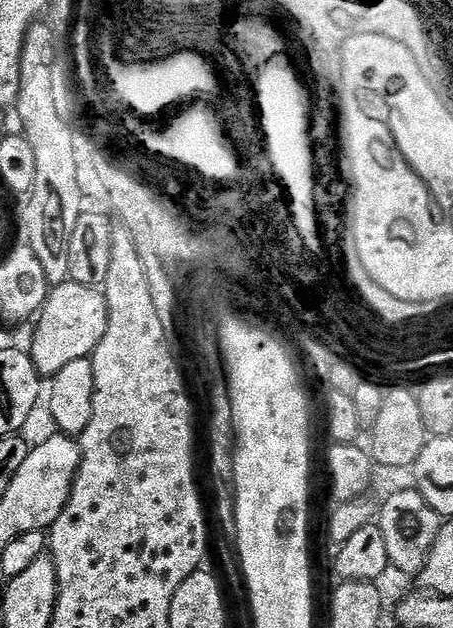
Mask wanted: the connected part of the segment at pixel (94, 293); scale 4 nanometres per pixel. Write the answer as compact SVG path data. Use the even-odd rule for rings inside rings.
M73 280L52 286L36 320L37 330L33 333L31 356L37 372L42 378L52 379L67 367L67 363L75 363L75 359L84 357L92 358L95 347L99 347L103 335L107 335L108 322L107 299L98 286L84 286Z

